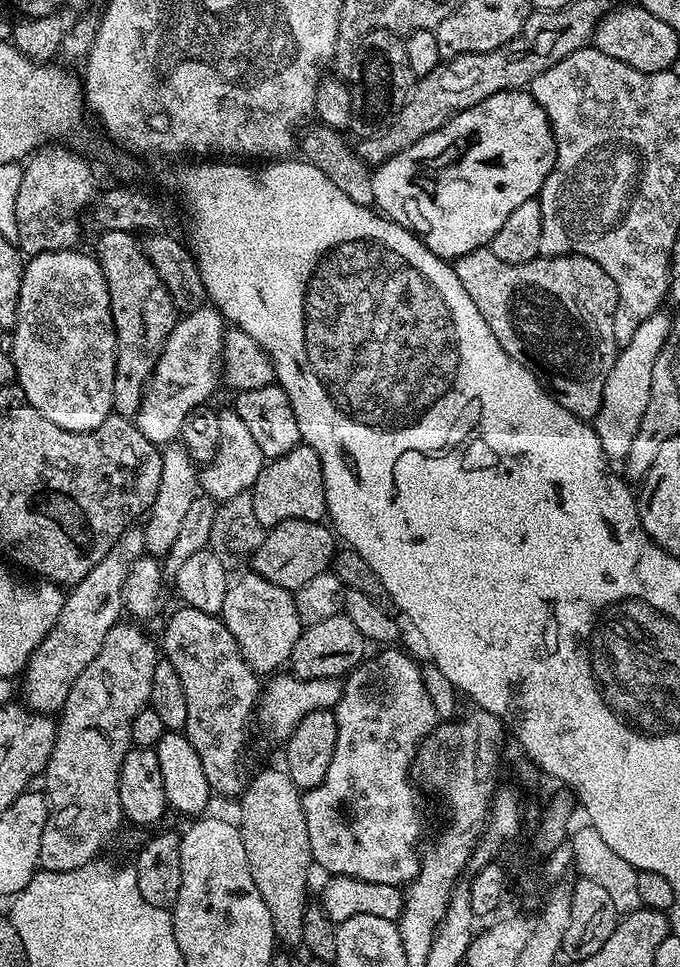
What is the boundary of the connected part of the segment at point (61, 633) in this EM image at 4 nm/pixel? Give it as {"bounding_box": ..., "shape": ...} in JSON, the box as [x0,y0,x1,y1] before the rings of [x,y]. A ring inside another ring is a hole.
{"bounding_box":[22,526,145,714],"shape":[[[133,526],[120,535],[112,552],[86,574],[77,584],[67,589],[64,605],[46,638],[34,650],[22,673],[24,680],[23,703],[34,712],[45,714],[59,713],[66,702],[66,694],[70,694],[70,686],[74,686],[74,678],[94,662],[98,650],[102,650],[102,642],[106,642],[106,634],[115,624],[121,623],[120,611],[126,608],[124,602],[124,583],[132,571],[132,563],[145,555],[143,527]]]}

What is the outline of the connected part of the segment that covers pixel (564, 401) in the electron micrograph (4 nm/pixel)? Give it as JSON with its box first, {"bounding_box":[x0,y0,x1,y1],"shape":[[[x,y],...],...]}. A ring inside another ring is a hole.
{"bounding_box":[454,246,618,421],"shape":[[[485,246],[459,256],[454,267],[458,282],[462,282],[474,306],[478,306],[478,314],[486,318],[486,326],[494,330],[494,338],[498,338],[502,350],[514,362],[526,366],[539,384],[556,397],[558,406],[570,410],[579,420],[591,421],[600,409],[606,378],[616,365],[618,286],[598,262],[579,254],[571,258],[559,255],[541,254],[530,262],[507,264],[502,258],[494,258],[491,247]]]}

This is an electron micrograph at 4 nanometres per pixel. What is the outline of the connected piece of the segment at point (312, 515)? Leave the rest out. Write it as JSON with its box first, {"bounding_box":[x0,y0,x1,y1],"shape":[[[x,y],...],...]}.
{"bounding_box":[250,442,328,530],"shape":[[[303,442],[290,450],[290,454],[282,454],[282,458],[267,461],[250,491],[254,498],[254,514],[265,530],[287,520],[323,521],[328,510],[322,462],[315,450]]]}

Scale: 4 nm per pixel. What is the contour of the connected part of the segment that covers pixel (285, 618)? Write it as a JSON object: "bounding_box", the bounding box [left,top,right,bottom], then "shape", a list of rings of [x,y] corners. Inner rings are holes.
{"bounding_box":[218,575,302,674],"shape":[[[247,575],[229,583],[226,602],[222,602],[222,610],[218,615],[226,630],[234,634],[234,642],[238,642],[238,650],[244,661],[257,674],[272,674],[291,661],[294,642],[298,642],[302,631],[296,598],[289,589],[274,586],[274,582],[266,582],[266,578]]]}

